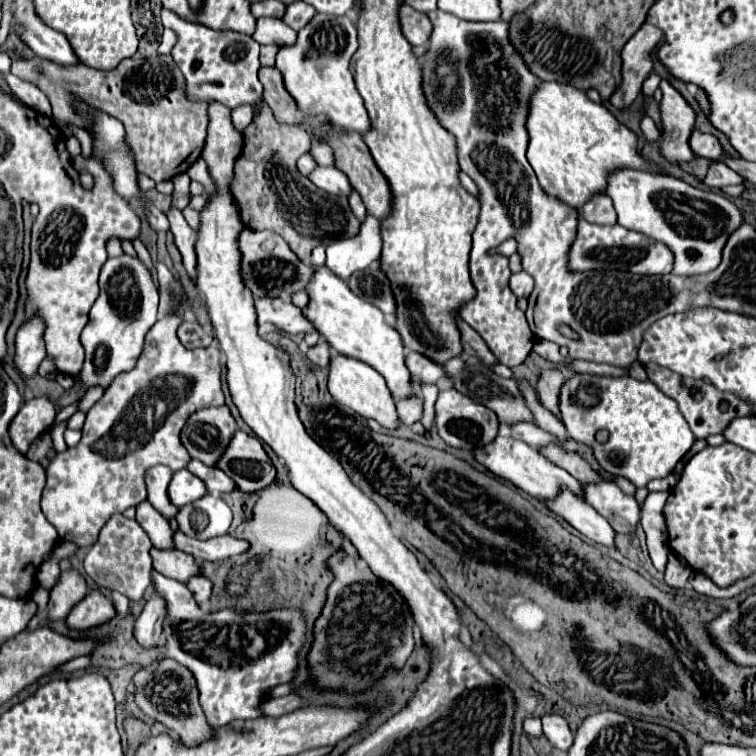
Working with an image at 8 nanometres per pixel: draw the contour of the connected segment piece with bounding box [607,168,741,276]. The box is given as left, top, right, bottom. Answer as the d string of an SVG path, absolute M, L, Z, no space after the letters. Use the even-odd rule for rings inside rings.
M621 168L607 176L607 196L613 200L617 224L659 240L675 254L673 272L681 276L707 274L721 262L721 250L731 232L741 226L741 212L719 192L699 190L683 180L651 174L635 168Z

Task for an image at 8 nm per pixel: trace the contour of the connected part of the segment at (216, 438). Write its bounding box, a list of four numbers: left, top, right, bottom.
[181,406,237,466]

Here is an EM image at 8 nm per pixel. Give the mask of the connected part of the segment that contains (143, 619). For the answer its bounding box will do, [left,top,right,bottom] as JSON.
[135,594,167,648]

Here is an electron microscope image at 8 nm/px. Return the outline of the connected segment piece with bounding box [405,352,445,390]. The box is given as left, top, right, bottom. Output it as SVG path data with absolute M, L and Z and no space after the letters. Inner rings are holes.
M407 352L405 364L407 364L407 370L411 372L411 382L415 390L419 390L423 384L435 384L445 374L439 364L431 362L429 358L417 352Z

